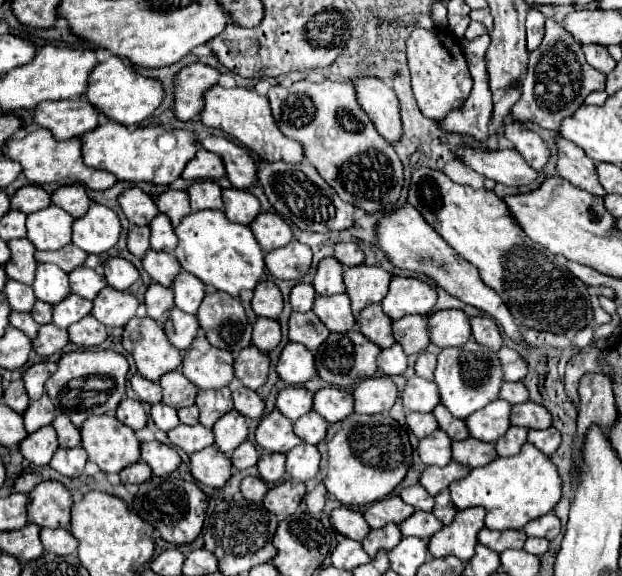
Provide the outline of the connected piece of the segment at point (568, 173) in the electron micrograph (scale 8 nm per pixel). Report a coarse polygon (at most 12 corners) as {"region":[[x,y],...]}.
{"region":[[558,139],[560,177],[606,197],[596,163],[568,139]]}

